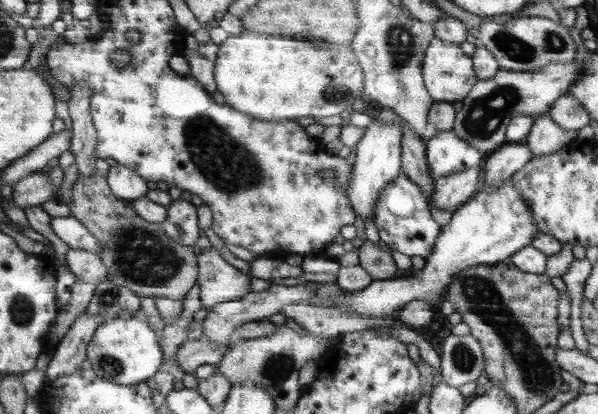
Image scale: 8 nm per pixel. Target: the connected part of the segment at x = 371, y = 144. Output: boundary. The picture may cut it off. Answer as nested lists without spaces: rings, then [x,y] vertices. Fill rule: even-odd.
[[[374,120],[365,127],[363,137],[356,143],[355,159],[351,165],[343,194],[359,219],[373,218],[374,207],[382,190],[392,183],[402,171],[400,161],[401,132],[398,123],[377,123]]]

